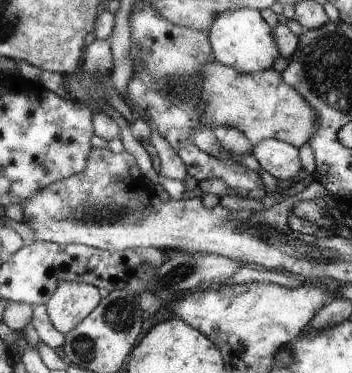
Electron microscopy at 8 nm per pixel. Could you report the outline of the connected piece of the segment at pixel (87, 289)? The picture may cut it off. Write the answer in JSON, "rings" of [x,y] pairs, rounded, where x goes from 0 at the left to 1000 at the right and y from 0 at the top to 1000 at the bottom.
{"rings":[[[185,753],[168,759],[128,820],[148,871],[188,898],[276,826],[287,802],[276,767]]]}

